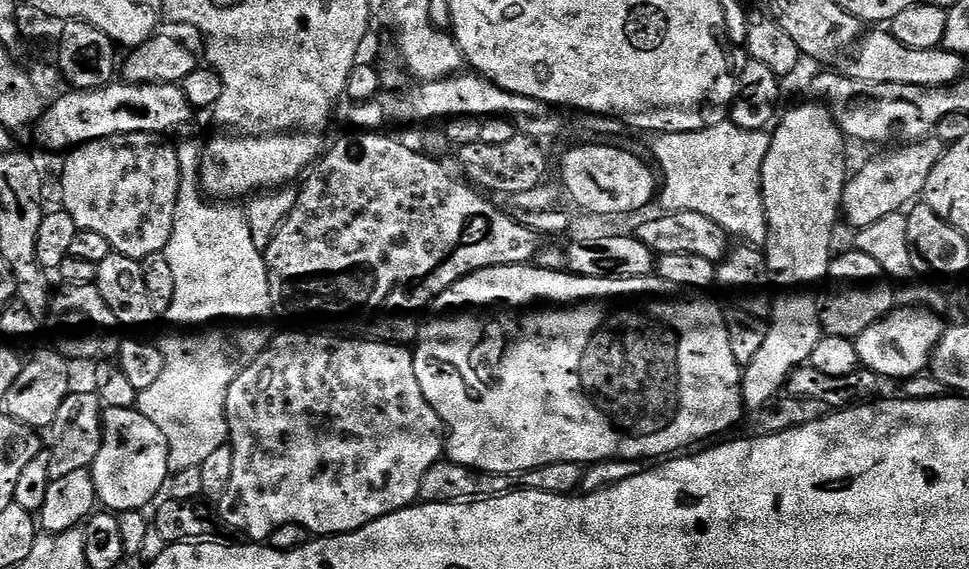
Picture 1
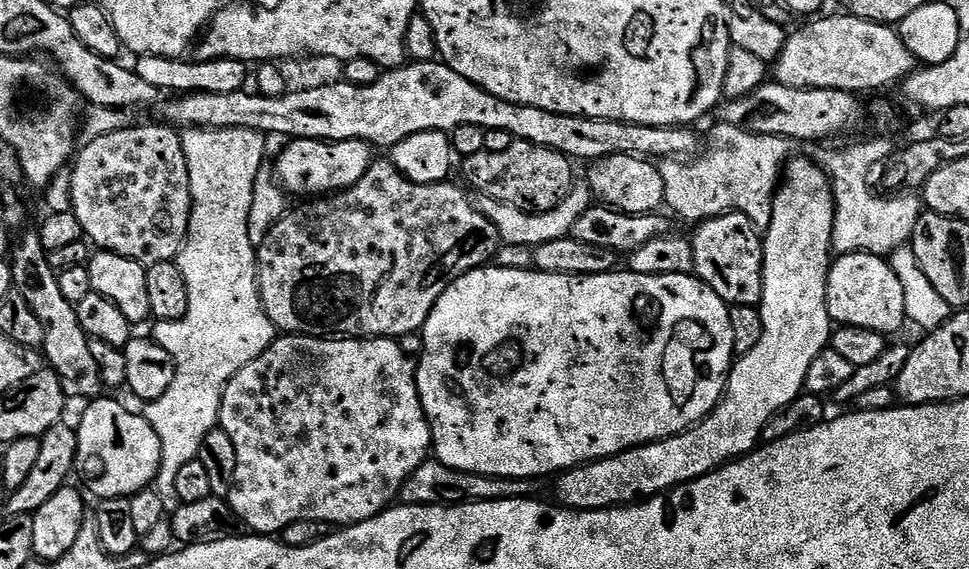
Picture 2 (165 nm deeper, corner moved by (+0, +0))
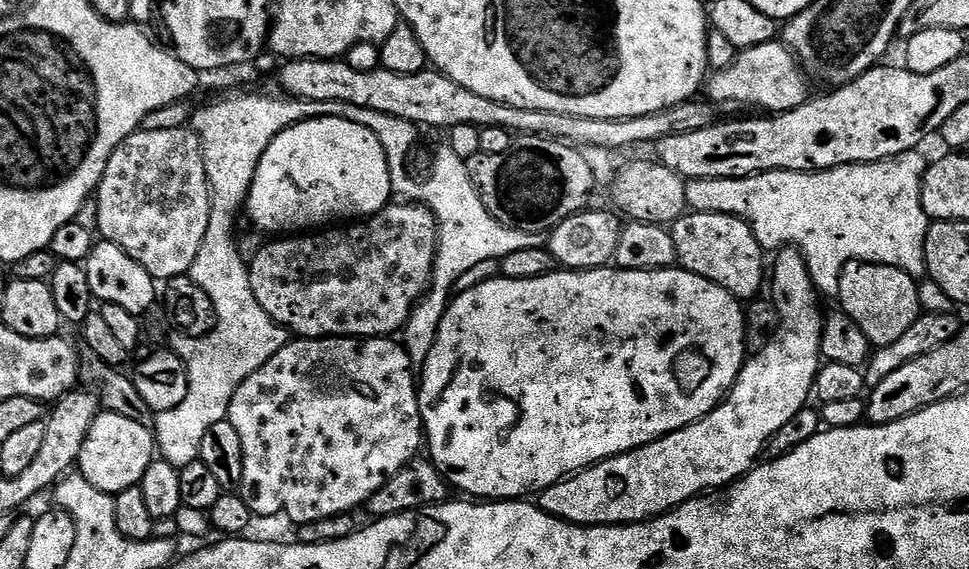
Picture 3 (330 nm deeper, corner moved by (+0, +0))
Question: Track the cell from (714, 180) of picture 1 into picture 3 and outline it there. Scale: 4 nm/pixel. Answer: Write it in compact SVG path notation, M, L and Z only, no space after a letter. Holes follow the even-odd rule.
M913 150L903 152L897 156L891 156L888 160L879 160L869 164L843 164L837 168L831 168L825 172L760 172L756 176L747 176L737 180L689 180L686 183L686 202L688 208L694 212L717 212L718 214L730 214L731 216L740 216L752 225L754 234L758 238L761 248L765 250L779 250L785 246L800 249L804 255L806 266L810 270L810 278L816 284L816 291L821 297L832 298L839 297L840 294L840 275L842 270L851 260L858 260L866 264L885 264L901 268L903 272L909 272L914 278L920 278L926 272L926 234L930 217L924 212L922 206L922 182L925 174L928 173L929 161L924 160L923 151Z

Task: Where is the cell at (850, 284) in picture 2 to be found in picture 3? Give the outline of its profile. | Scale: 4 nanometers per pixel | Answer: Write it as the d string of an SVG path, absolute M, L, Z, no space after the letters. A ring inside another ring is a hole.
M851 260L842 270L838 303L850 318L854 318L854 322L858 322L873 349L890 346L890 342L902 338L902 334L906 334L906 330L910 330L910 326L914 326L922 314L920 290L909 272L894 266L866 264L858 260Z

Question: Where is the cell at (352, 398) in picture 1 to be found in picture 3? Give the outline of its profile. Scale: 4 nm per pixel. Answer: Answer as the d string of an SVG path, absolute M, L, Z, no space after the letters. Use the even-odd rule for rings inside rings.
M334 336L310 340L307 338L292 338L266 366L262 366L246 382L238 386L234 398L228 407L228 421L238 430L238 438L242 438L242 482L238 494L250 506L253 517L284 516L293 520L293 525L299 526L306 522L314 522L318 518L330 518L343 512L352 512L356 507L367 505L368 500L402 466L411 460L417 459L422 441L425 439L424 423L420 417L420 394L418 391L418 376L414 371L410 358L406 354L403 343L392 338L349 338L347 336Z

